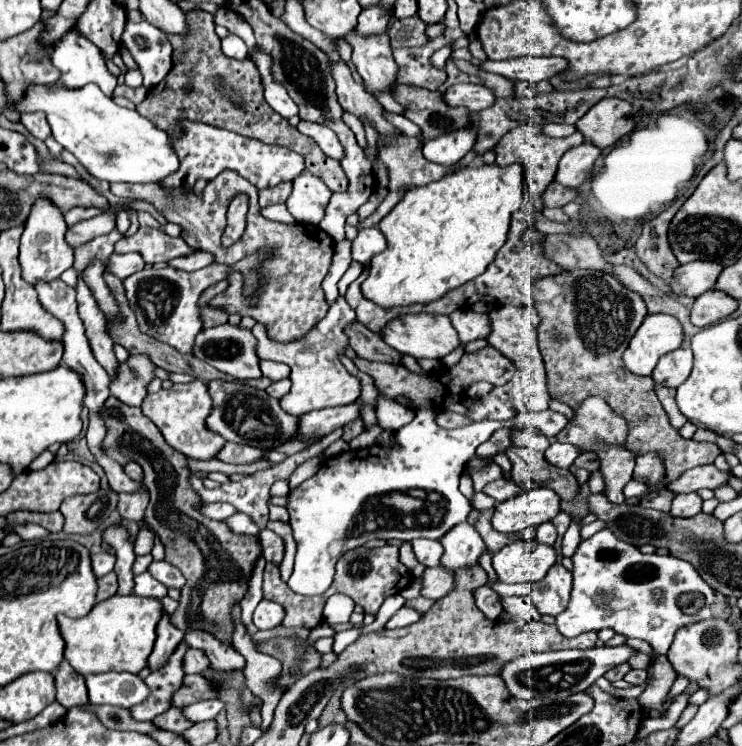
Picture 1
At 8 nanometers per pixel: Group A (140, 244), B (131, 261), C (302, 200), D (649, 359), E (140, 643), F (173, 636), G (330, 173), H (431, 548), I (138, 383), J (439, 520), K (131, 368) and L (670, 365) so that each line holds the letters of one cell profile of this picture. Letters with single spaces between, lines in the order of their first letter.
A
B
C
D
E
F
G
H
I K
J
L

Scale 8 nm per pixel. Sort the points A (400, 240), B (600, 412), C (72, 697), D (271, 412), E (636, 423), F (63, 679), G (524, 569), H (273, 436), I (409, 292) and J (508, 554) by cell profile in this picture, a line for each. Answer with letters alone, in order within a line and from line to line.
A I
B
C F
D H
E
G J

